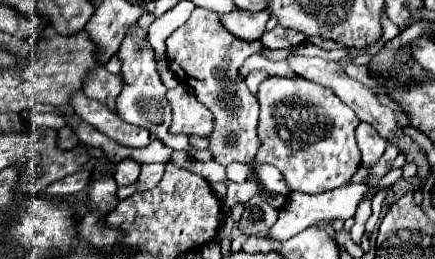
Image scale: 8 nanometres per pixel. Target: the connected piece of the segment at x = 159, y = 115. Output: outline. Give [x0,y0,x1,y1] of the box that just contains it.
[117,27,213,162]

